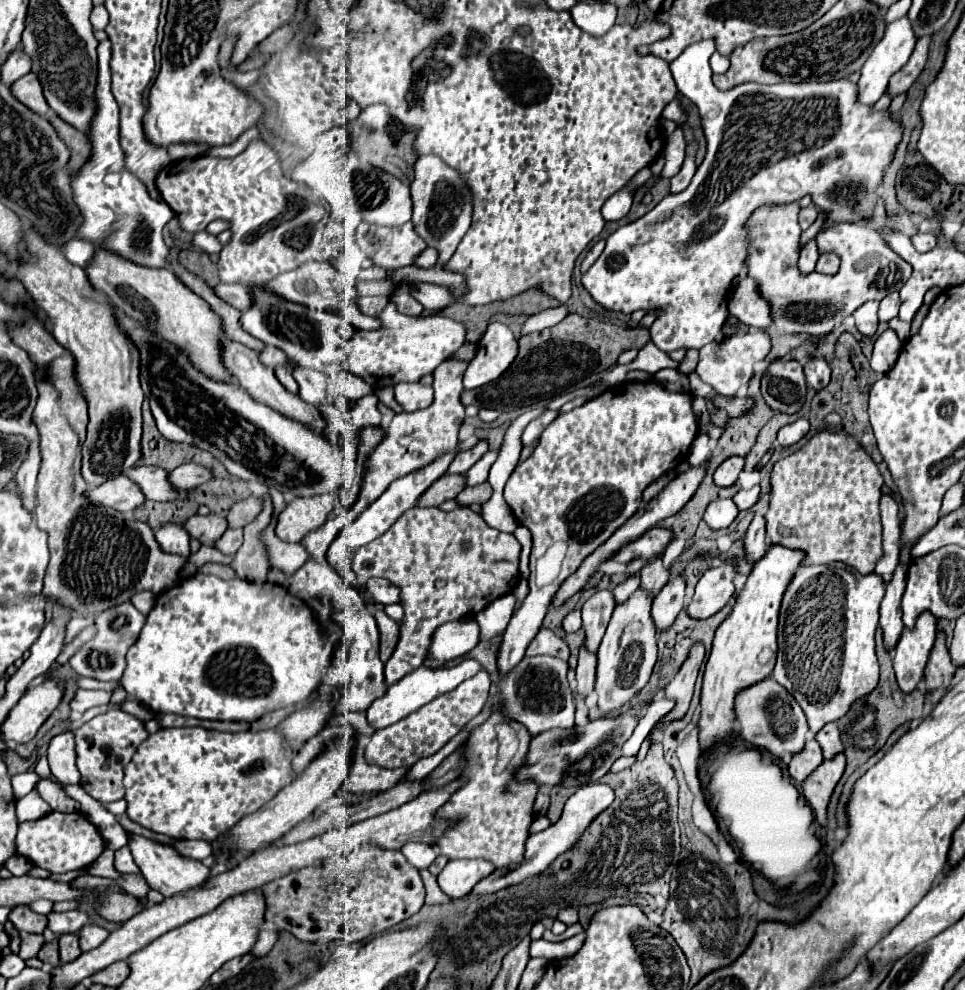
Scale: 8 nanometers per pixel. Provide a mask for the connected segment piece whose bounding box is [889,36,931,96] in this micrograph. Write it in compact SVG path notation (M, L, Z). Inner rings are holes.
M931 36L919 38L917 40L917 46L915 46L911 58L909 58L909 62L891 76L891 80L889 80L889 94L891 96L897 96L897 94L909 90L909 86L919 78L925 62L927 62L929 42L931 42Z

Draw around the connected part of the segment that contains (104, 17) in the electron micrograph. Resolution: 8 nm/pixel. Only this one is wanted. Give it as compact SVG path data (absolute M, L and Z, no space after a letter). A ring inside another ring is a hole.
M95 6L91 12L91 24L95 30L103 30L109 24L109 14L105 10L105 6Z

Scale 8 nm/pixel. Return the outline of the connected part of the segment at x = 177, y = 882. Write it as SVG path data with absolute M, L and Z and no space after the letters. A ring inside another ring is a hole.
M129 834L131 836L131 842L129 842L129 848L133 852L133 858L135 858L135 864L139 866L141 874L145 876L147 884L161 892L165 898L169 896L175 896L177 892L187 892L187 890L193 890L193 888L199 888L203 882L209 880L209 868L203 864L203 862L197 862L197 860L191 860L191 858L183 858L179 856L171 846L167 844L159 844L159 842L153 842L153 840L147 840L143 836L135 836L135 834Z

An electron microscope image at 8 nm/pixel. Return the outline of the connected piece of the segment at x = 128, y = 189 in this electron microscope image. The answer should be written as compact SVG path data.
M103 40L97 48L99 52L99 80L97 98L99 114L91 122L89 140L93 144L91 160L73 176L75 204L83 212L83 226L79 228L79 238L91 240L95 246L113 250L115 254L129 258L137 264L149 268L165 268L169 248L163 242L161 230L175 216L167 202L157 202L149 196L145 184L125 168L125 154L119 144L119 106L111 94L111 42Z

